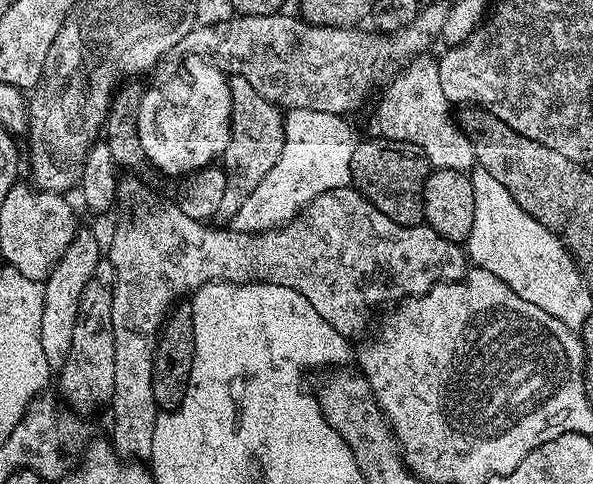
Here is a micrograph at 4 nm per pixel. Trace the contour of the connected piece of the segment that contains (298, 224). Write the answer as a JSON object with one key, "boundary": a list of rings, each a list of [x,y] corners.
{"boundary":[[[348,186],[322,192],[322,196],[309,202],[291,222],[275,230],[241,232],[235,228],[220,229],[224,230],[211,230],[203,226],[200,220],[182,212],[175,204],[159,206],[152,198],[140,198],[129,208],[124,222],[117,224],[112,243],[109,246],[107,243],[106,258],[116,274],[110,308],[114,336],[110,441],[117,454],[125,460],[148,460],[152,457],[154,424],[158,413],[152,377],[160,327],[177,303],[201,290],[207,282],[269,282],[294,288],[294,292],[310,300],[314,312],[318,312],[326,324],[334,327],[343,338],[355,340],[359,334],[367,332],[375,306],[384,306],[387,302],[396,304],[403,299],[424,294],[441,280],[459,282],[466,273],[466,254],[457,243],[447,242],[426,224],[394,224],[390,216],[382,216],[374,204],[367,202],[355,188]]]}

